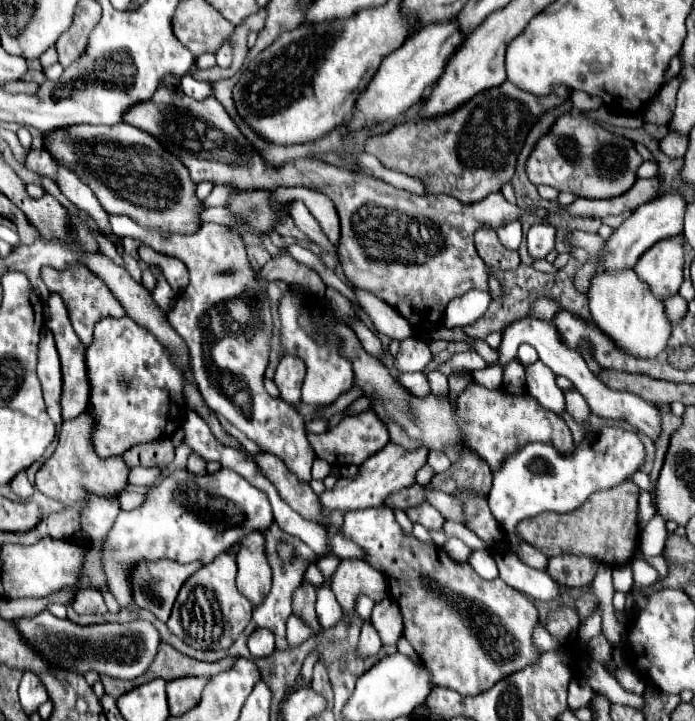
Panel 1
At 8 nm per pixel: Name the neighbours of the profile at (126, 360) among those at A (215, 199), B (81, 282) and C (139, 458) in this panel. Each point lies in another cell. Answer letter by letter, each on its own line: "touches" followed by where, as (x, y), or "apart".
A: apart
B: touches (94, 326)
C: touches (146, 442)

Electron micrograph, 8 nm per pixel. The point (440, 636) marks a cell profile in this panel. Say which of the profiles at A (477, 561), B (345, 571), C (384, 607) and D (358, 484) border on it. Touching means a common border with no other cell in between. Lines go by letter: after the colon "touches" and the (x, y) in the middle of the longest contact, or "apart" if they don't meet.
A: touches (478, 573)
B: touches (378, 571)
C: touches (401, 619)
D: touches (363, 509)

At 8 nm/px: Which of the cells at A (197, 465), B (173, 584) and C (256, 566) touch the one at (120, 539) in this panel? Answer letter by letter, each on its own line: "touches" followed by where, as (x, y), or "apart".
A: touches (193, 473)
B: touches (159, 558)
C: touches (251, 532)

